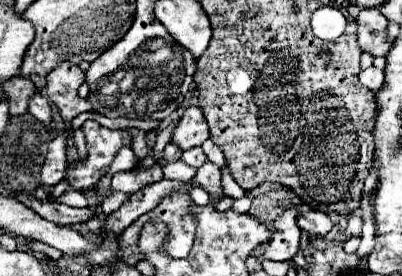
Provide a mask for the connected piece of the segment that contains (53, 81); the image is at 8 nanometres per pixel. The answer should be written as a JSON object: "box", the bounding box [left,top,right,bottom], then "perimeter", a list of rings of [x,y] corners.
{"box":[45,64,93,166],"perimeter":[[[59,64],[49,76],[47,76],[47,88],[45,94],[47,98],[59,108],[63,120],[65,120],[65,130],[69,132],[69,148],[67,148],[67,162],[69,166],[79,162],[77,148],[73,142],[73,128],[71,120],[79,116],[81,112],[91,112],[93,106],[89,100],[79,98],[77,90],[85,82],[85,74],[77,64]]]}

